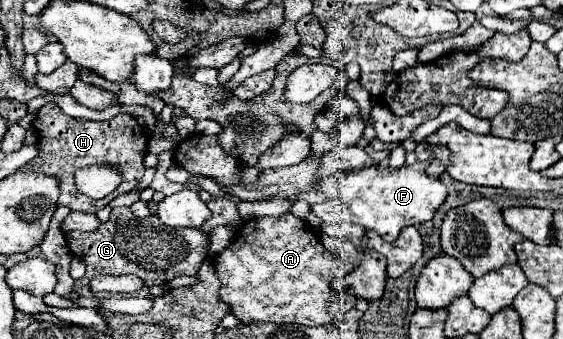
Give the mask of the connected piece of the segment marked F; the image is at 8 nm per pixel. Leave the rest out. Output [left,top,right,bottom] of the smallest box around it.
[312,161,448,243]

